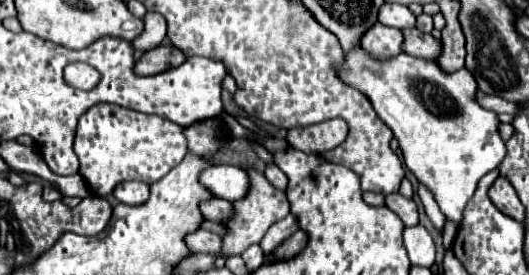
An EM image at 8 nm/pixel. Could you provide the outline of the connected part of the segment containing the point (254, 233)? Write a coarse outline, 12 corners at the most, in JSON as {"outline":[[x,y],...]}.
{"outline":[[258,171],[234,203],[222,255],[240,255],[290,213]]}

